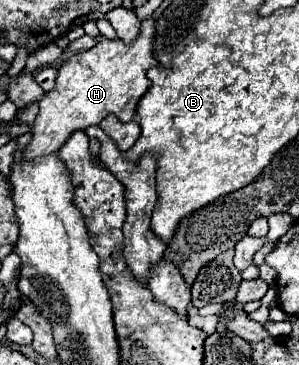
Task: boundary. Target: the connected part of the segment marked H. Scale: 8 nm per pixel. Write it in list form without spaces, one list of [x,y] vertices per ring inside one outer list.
[[[146,19],[142,21],[140,39],[136,39],[136,45],[132,47],[120,43],[120,39],[110,41],[106,37],[98,37],[98,45],[94,49],[72,55],[58,69],[56,87],[48,91],[38,103],[40,111],[32,125],[32,139],[26,145],[24,157],[32,161],[42,155],[58,153],[72,133],[84,131],[90,125],[100,125],[110,113],[114,113],[122,123],[132,121],[138,101],[150,89],[150,79],[146,77],[146,71],[150,67],[156,67],[152,55],[152,35],[154,19]]]

